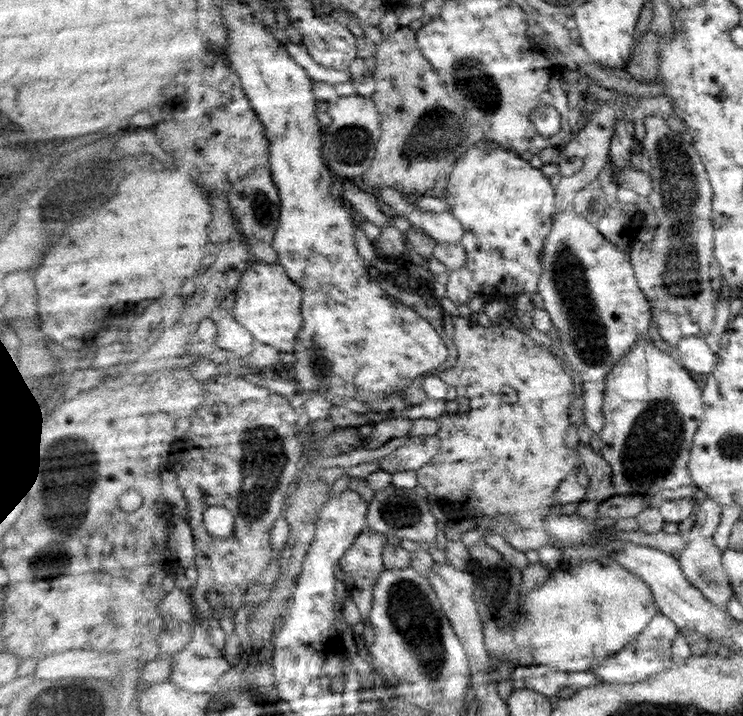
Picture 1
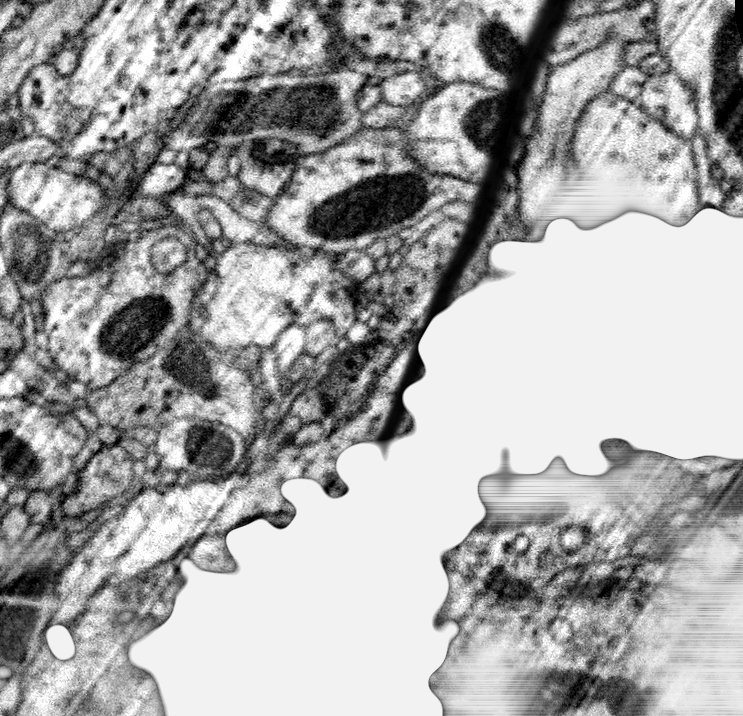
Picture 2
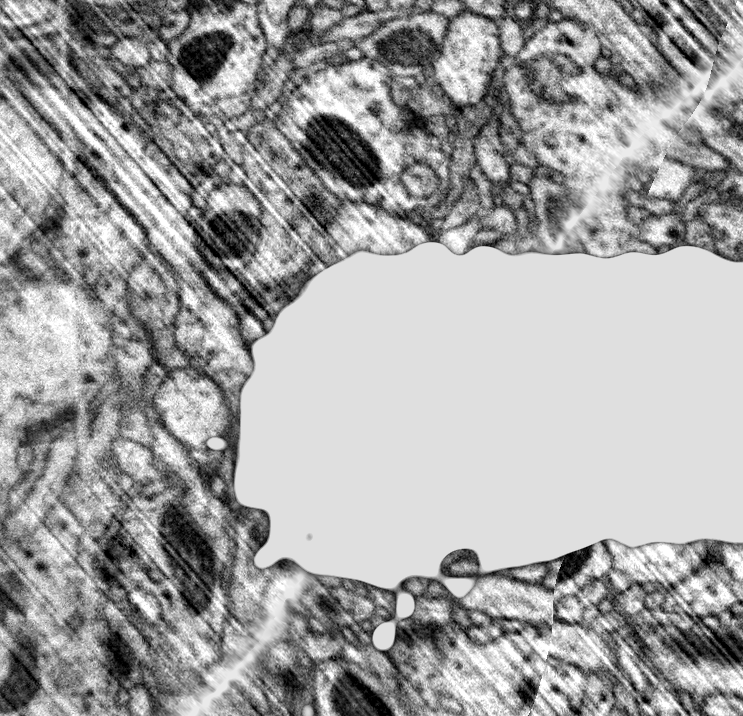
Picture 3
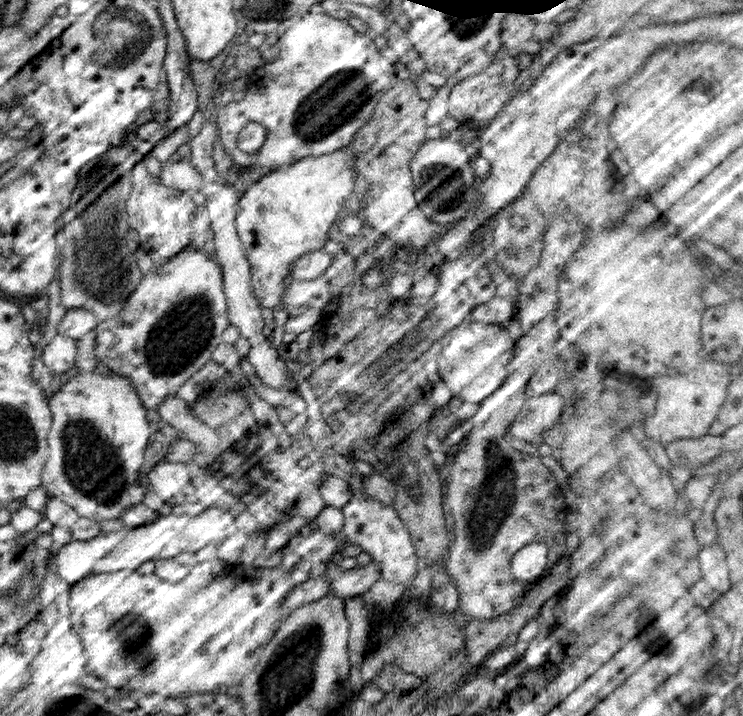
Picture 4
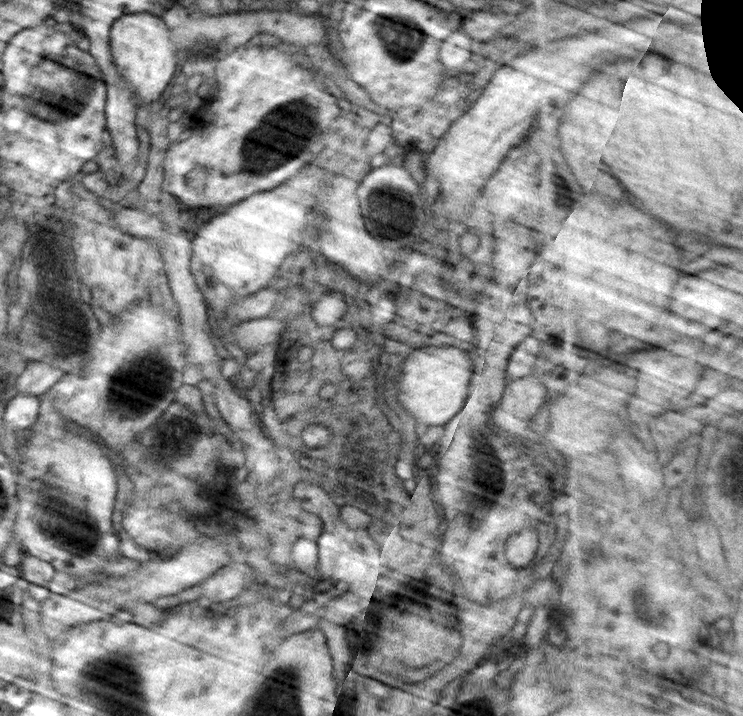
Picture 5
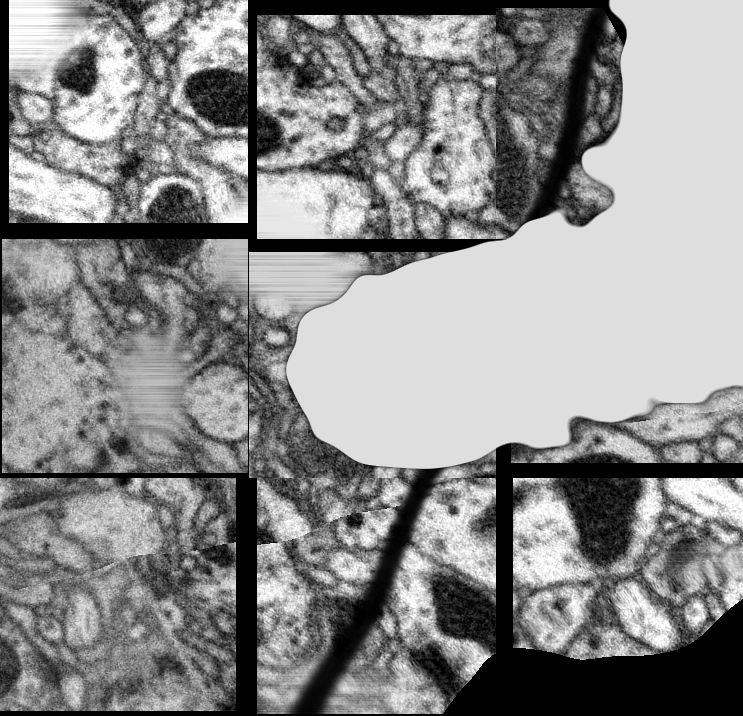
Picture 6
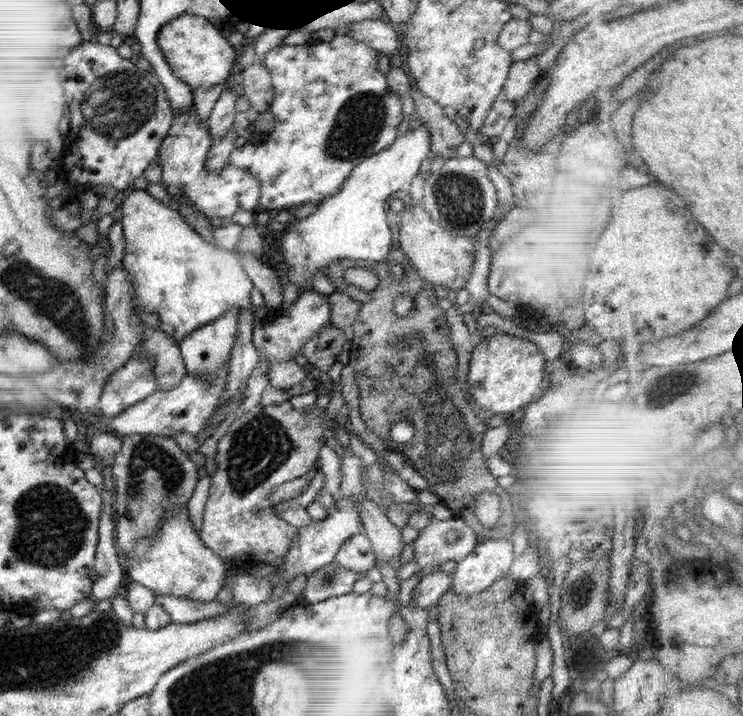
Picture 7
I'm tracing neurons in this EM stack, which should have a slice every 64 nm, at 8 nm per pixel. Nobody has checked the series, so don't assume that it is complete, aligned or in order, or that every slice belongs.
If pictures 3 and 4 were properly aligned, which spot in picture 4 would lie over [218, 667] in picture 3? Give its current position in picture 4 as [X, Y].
[461, 619]

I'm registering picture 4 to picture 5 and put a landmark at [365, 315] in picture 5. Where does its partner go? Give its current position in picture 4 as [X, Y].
[408, 286]

